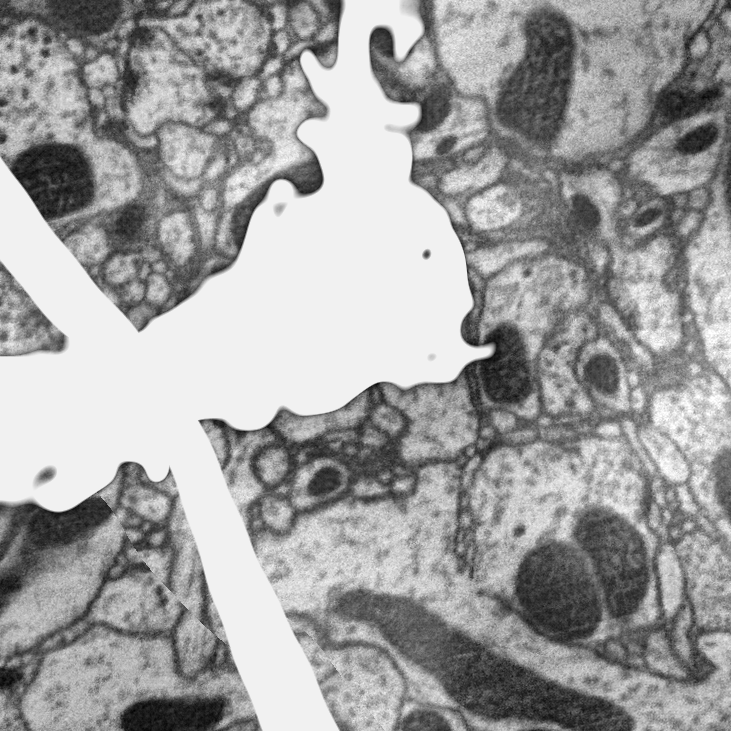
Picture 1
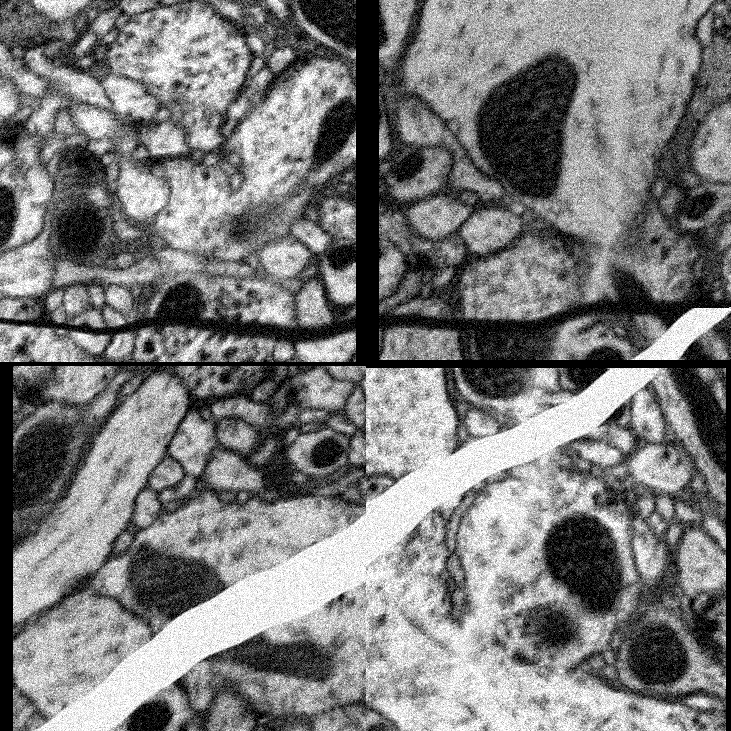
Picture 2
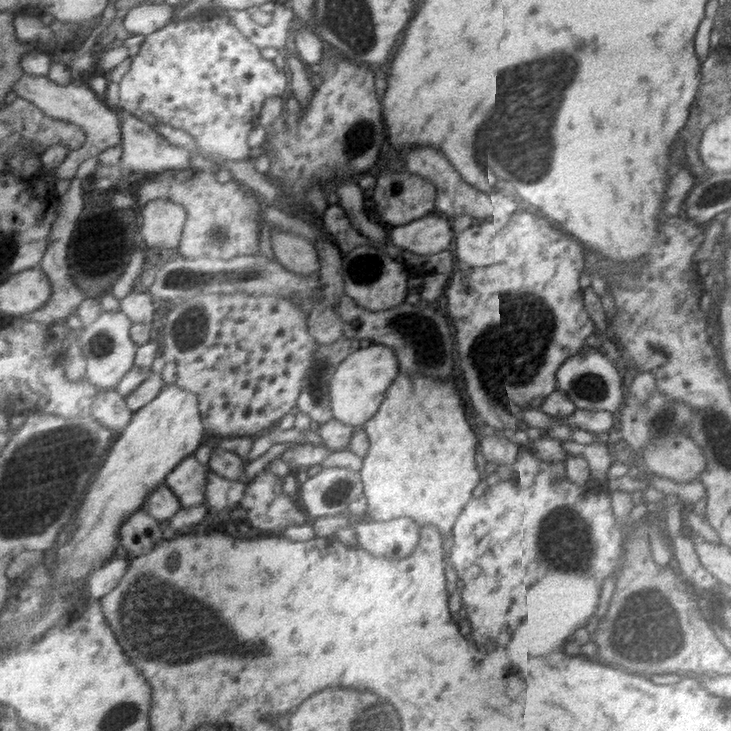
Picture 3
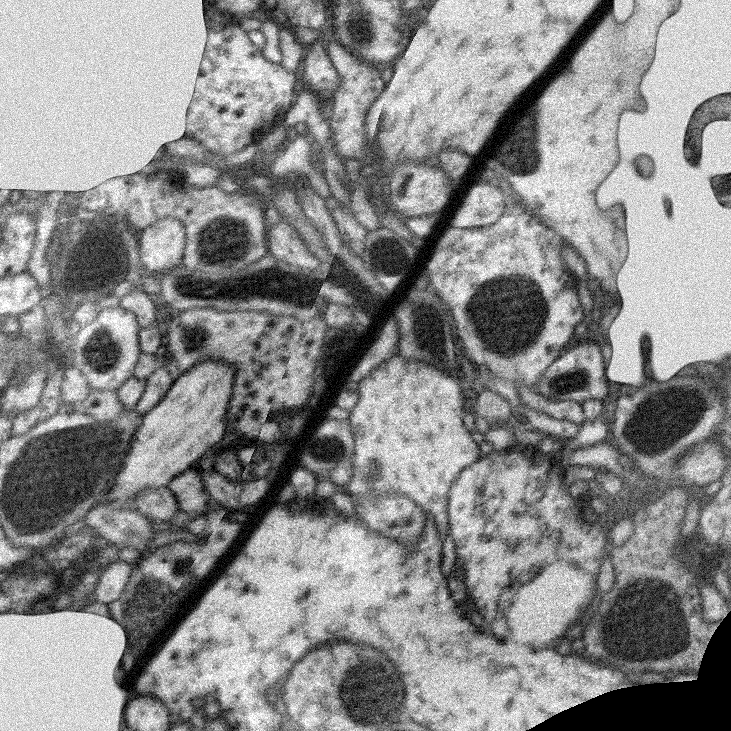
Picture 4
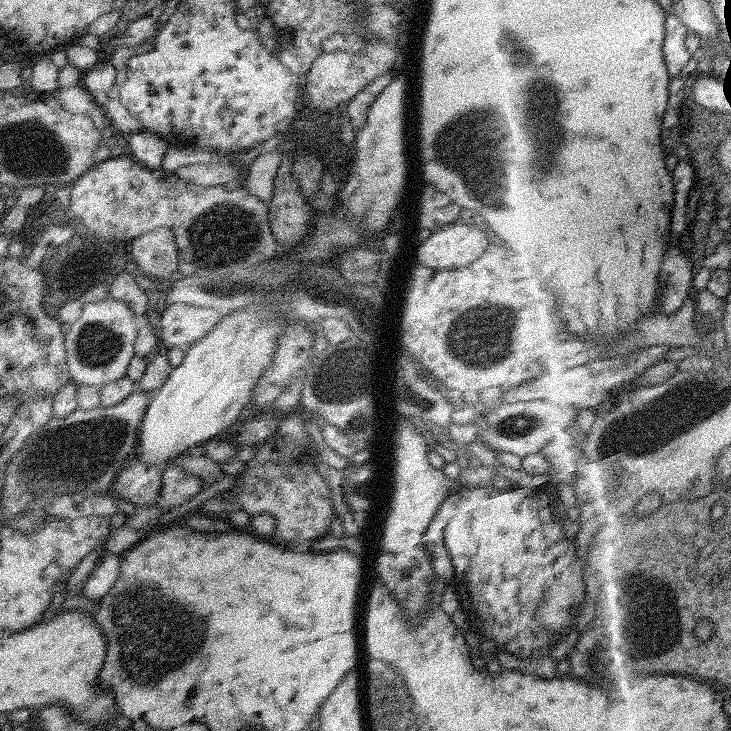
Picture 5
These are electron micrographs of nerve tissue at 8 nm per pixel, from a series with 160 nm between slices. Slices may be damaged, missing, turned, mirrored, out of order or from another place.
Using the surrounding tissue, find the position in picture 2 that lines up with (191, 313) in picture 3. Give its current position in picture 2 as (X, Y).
(169, 301)

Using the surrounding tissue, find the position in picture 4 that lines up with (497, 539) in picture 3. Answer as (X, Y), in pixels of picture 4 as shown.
(493, 504)

